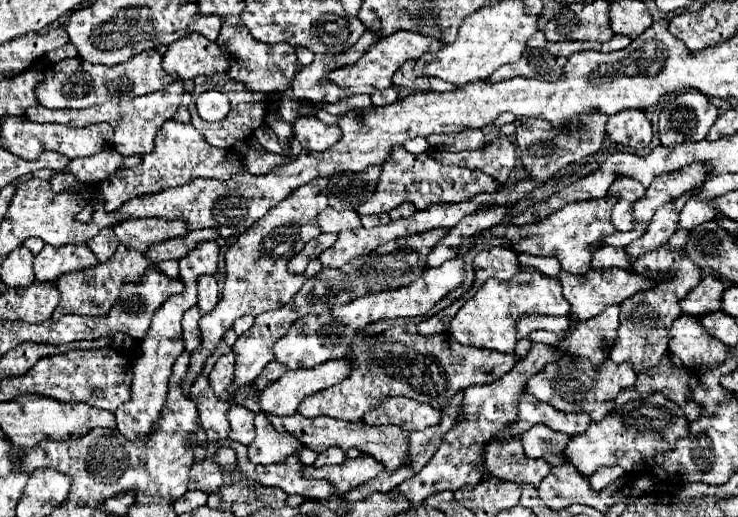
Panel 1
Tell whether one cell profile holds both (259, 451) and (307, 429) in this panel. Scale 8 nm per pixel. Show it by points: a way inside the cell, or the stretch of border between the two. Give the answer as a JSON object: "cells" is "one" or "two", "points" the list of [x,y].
{"cells":"two","points":[[265,414],[266,418],[270,421],[270,424],[277,431],[280,431],[281,433],[293,434],[294,438],[301,442],[301,447]]}

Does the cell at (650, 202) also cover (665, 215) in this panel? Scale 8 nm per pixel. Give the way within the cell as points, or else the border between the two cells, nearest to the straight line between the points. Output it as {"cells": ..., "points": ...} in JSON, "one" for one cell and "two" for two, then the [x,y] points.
{"cells":"two","points":[[624,249],[634,240],[641,238],[645,231],[648,231],[649,223],[660,206],[663,206],[666,202],[674,201]]}

